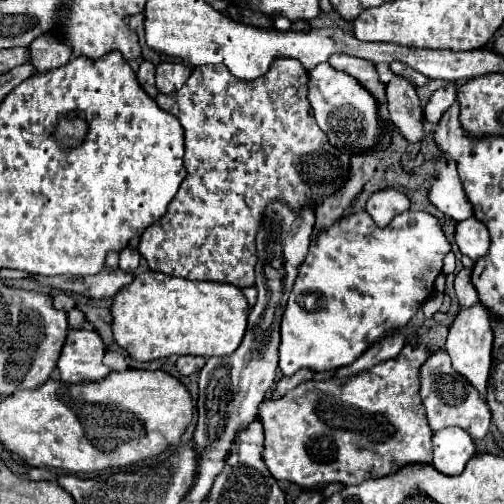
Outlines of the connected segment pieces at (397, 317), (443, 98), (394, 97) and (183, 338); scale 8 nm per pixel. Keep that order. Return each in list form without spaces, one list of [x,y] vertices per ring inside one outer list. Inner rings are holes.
[[[352,212],[342,216],[338,222],[334,222],[332,226],[320,230],[312,242],[310,242],[310,250],[308,250],[308,256],[306,260],[298,266],[298,276],[294,280],[294,286],[292,286],[292,292],[290,292],[290,298],[288,298],[288,304],[286,304],[286,310],[284,310],[284,316],[282,316],[282,326],[280,326],[280,348],[278,348],[278,356],[280,356],[280,370],[284,376],[292,376],[296,370],[300,368],[310,368],[314,372],[322,372],[322,370],[332,370],[332,368],[340,368],[340,366],[348,366],[352,364],[366,348],[370,348],[376,340],[388,336],[390,332],[402,328],[414,314],[416,310],[424,304],[424,300],[428,300],[428,296],[434,292],[434,280],[436,276],[442,272],[442,258],[450,252],[450,242],[446,240],[444,232],[442,232],[442,226],[438,222],[438,218],[434,218],[432,214],[428,212],[402,212],[398,214],[386,228],[380,228],[374,224],[374,220],[368,216],[368,212]]]
[[[448,84],[440,90],[436,90],[428,102],[428,106],[424,108],[424,118],[432,124],[438,124],[438,120],[442,118],[442,114],[456,102],[456,86]]]
[[[394,76],[392,82],[386,86],[386,100],[392,124],[404,134],[406,140],[420,142],[424,138],[424,118],[416,88],[402,76]]]
[[[146,272],[134,276],[132,284],[122,288],[112,302],[112,334],[120,348],[124,348],[132,360],[150,362],[158,358],[168,358],[172,354],[194,354],[202,358],[228,356],[238,348],[246,332],[248,302],[240,288],[218,282],[192,282],[184,278],[172,278],[160,272]]]

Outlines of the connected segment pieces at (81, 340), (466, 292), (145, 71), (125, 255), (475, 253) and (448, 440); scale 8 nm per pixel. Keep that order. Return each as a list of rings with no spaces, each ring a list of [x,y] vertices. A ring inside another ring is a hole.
[[[70,330],[58,358],[58,372],[62,382],[102,380],[110,368],[102,364],[104,344],[94,330]]]
[[[462,268],[458,274],[456,274],[456,282],[454,282],[454,290],[456,290],[456,296],[460,300],[460,311],[474,306],[478,302],[478,294],[476,294],[476,288],[472,286],[470,282],[470,268]]]
[[[144,60],[144,62],[140,64],[140,70],[136,72],[136,76],[138,76],[138,82],[140,82],[142,90],[144,90],[150,98],[154,98],[154,96],[158,94],[156,86],[154,86],[154,64],[148,62],[148,60]]]
[[[124,248],[120,252],[120,270],[124,272],[134,272],[140,262],[140,252],[136,248]]]
[[[474,216],[456,224],[454,240],[456,240],[456,246],[460,248],[460,252],[474,262],[480,256],[484,256],[488,252],[488,246],[490,246],[486,226],[480,220],[476,220]]]
[[[444,428],[434,432],[432,446],[434,446],[432,466],[446,476],[460,474],[466,462],[476,454],[474,440],[462,428]]]

